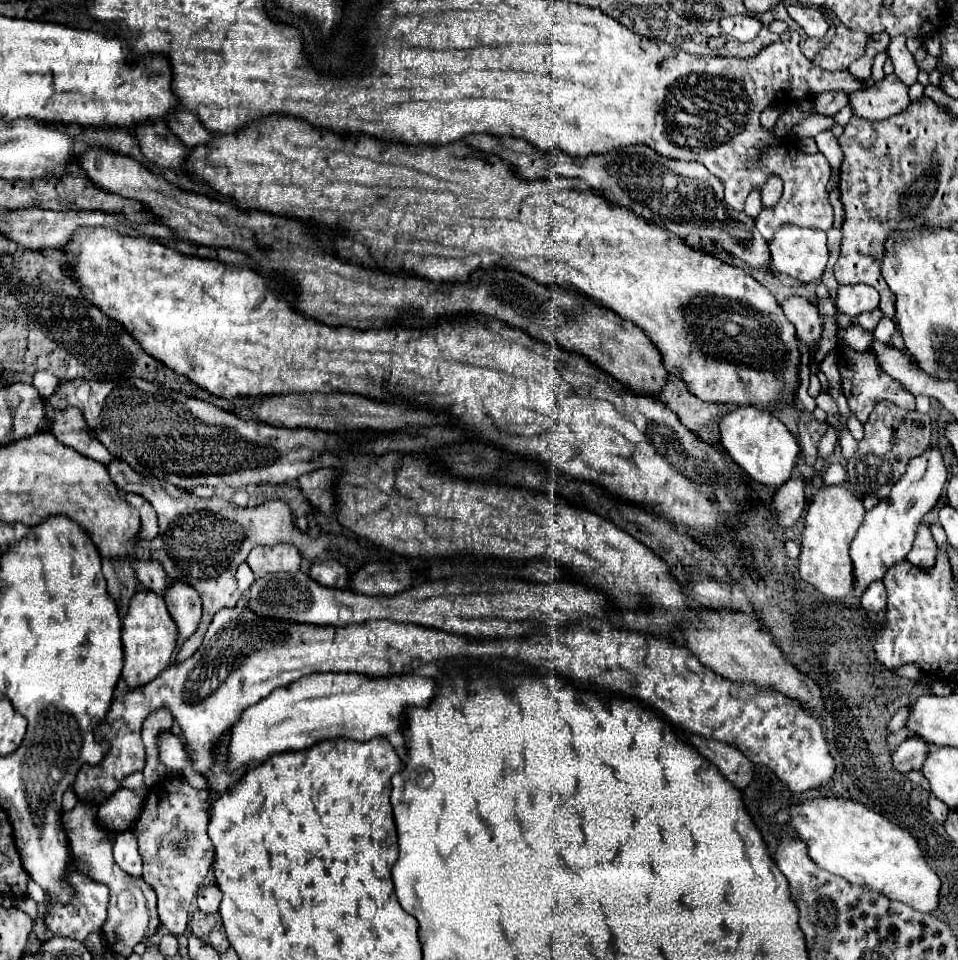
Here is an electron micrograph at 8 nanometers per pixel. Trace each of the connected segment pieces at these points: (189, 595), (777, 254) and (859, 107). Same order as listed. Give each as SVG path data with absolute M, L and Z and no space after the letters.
M172 580L166 586L164 600L166 600L172 620L178 626L180 636L190 638L196 632L200 616L202 616L202 602L200 602L198 592L180 580Z
M784 224L770 240L768 248L772 254L772 268L800 282L818 282L828 262L826 232L816 230L816 228L800 228L794 224Z
M894 74L884 76L878 84L852 92L848 104L856 118L866 120L886 120L894 114L900 114L910 104L908 86L904 86Z

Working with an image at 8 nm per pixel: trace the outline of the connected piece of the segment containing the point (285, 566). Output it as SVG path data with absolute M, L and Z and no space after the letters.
M254 546L248 554L248 566L256 578L264 578L266 574L278 572L298 572L300 570L300 554L296 554L294 546Z

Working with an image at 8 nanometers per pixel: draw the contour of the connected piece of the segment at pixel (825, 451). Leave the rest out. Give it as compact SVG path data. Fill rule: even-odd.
M830 426L830 430L818 442L818 456L822 460L828 460L834 454L834 450L836 450L836 430Z

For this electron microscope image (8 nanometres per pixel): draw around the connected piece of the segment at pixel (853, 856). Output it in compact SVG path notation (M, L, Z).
M812 798L790 808L790 824L808 844L810 858L852 884L864 884L890 900L932 914L940 904L940 878L928 866L918 842L888 818L846 798Z

